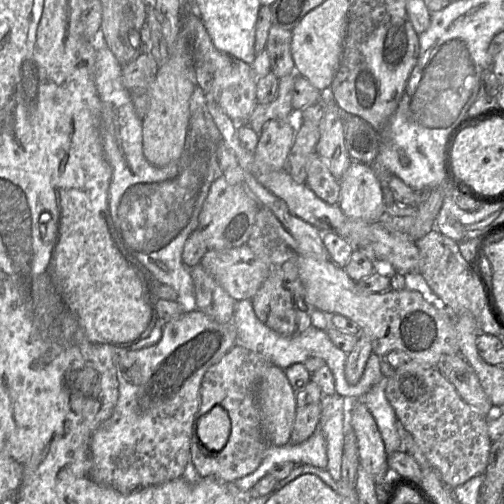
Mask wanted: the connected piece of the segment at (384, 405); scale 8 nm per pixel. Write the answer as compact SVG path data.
M386 377L361 397L376 422L384 443L386 454L402 450L402 441L397 429L397 418L385 396Z

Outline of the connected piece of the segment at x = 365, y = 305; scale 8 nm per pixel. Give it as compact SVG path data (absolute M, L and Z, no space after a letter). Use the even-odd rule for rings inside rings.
M299 256L299 276L305 287L310 304L327 315L340 314L353 320L371 340L372 350L377 356L384 356L393 351L402 351L413 360L427 368L436 368L443 355L459 354L457 333L451 312L440 302L428 302L419 291L389 289L384 292L366 292L349 277L345 268L335 264L331 259L319 260L313 257Z

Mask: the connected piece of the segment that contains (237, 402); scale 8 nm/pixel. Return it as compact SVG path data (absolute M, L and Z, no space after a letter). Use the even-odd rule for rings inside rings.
M236 343L219 362L212 365L205 373L201 382L201 401L196 413L190 447L190 462L200 478L214 478L226 483L233 483L254 472L261 464L270 444L262 430L256 392L260 378L268 365L273 364ZM216 405L220 405L227 411L231 420L231 433L225 447L214 452L208 450L199 440L196 423L201 416Z

